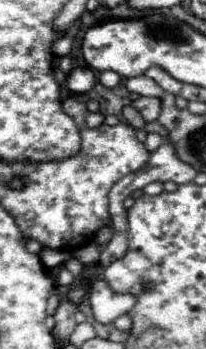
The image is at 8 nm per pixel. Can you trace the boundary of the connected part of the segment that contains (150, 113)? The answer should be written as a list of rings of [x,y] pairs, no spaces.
[[[142,96],[142,98],[134,100],[132,106],[144,116],[146,122],[154,122],[158,118],[158,114],[160,114],[160,100],[158,98],[146,98],[146,96]]]

